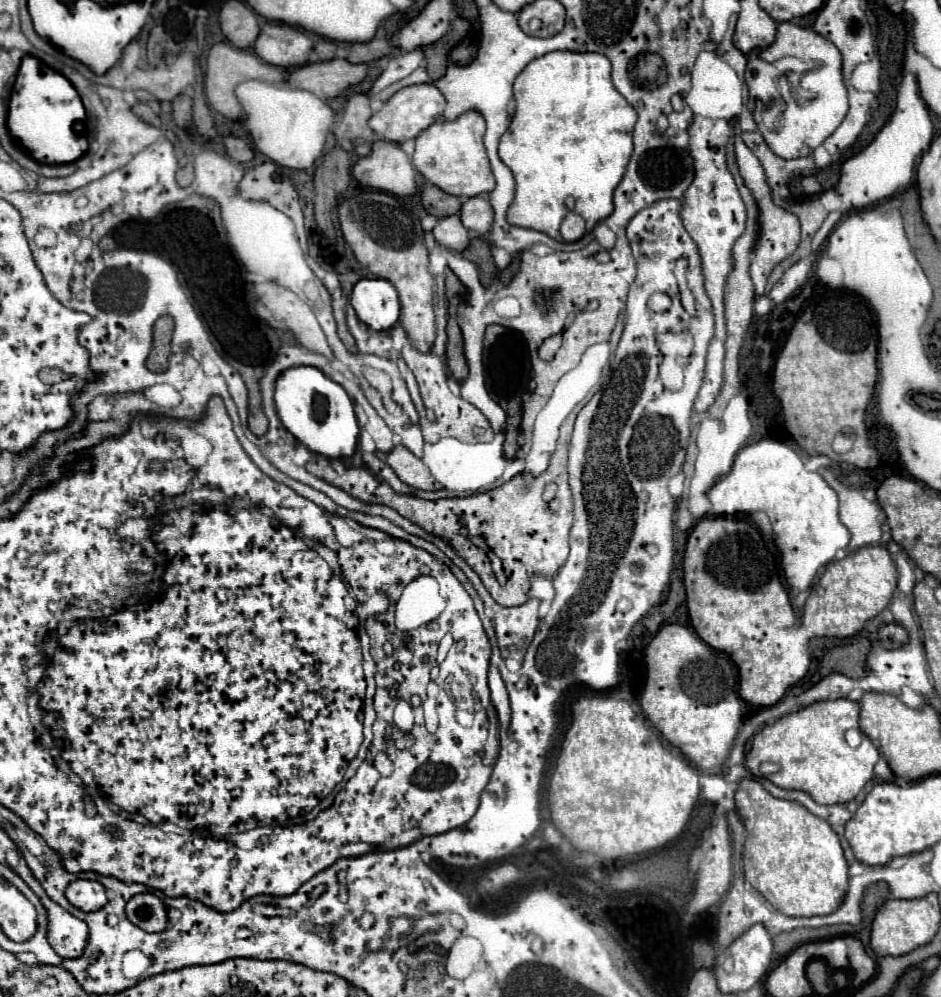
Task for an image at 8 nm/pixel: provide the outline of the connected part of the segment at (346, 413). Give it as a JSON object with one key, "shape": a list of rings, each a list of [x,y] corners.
{"shape":[[[311,366],[285,370],[277,378],[275,404],[283,426],[297,438],[299,444],[303,444],[313,454],[325,456],[329,460],[351,458],[355,454],[359,442],[359,426],[353,402],[347,392],[339,384],[331,382],[321,370]]]}

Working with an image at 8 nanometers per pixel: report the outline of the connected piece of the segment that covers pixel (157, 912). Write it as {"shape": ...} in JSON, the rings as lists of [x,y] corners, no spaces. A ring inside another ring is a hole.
{"shape":[[[147,892],[147,894],[137,894],[127,902],[127,918],[143,928],[145,932],[161,932],[167,928],[167,908],[163,906],[163,902]]]}

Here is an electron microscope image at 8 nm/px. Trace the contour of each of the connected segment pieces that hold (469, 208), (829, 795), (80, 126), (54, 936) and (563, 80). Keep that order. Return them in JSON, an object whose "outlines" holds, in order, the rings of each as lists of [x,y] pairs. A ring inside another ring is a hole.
{"outlines":[[[[473,196],[461,204],[459,218],[463,220],[463,226],[467,230],[487,234],[493,224],[493,208],[485,196]]],[[[847,698],[815,702],[755,732],[751,752],[747,754],[747,766],[755,776],[761,776],[761,764],[775,762],[781,766],[781,772],[765,776],[773,784],[803,790],[817,804],[847,804],[849,800],[857,798],[863,786],[873,778],[873,768],[879,760],[879,752],[869,738],[863,738],[859,748],[851,748],[845,742],[845,732],[849,728],[859,728],[857,720],[857,702]]],[[[33,56],[21,60],[21,68],[11,90],[7,128],[13,138],[41,164],[69,164],[87,154],[85,106],[71,82]]],[[[25,862],[17,866],[17,874],[25,880],[25,884],[39,896],[41,904],[47,910],[47,940],[53,946],[53,950],[61,958],[79,958],[83,954],[83,948],[87,944],[87,924],[67,910],[63,910],[59,904],[49,900],[41,884],[33,878],[31,870],[27,868]]],[[[549,52],[525,66],[513,84],[513,94],[517,102],[515,116],[499,142],[499,158],[513,172],[517,184],[507,222],[561,240],[559,224],[567,214],[565,200],[573,196],[575,214],[585,218],[587,232],[591,232],[595,224],[613,212],[613,190],[621,182],[633,152],[631,134],[637,122],[637,112],[611,82],[611,62],[603,54],[593,52]]]]}

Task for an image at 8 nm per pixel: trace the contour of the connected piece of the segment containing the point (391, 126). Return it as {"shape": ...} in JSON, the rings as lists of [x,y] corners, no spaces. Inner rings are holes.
{"shape":[[[415,84],[415,86],[407,86],[401,88],[399,92],[395,92],[379,112],[375,112],[369,120],[369,126],[375,134],[379,134],[385,140],[391,142],[405,142],[415,138],[419,132],[423,132],[427,126],[431,126],[445,110],[445,98],[443,94],[437,90],[435,84]]]}

